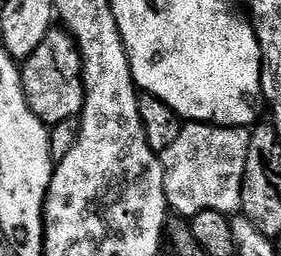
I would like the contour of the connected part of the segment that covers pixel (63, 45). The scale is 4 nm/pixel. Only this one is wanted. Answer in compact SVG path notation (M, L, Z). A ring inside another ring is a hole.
M52 27L45 35L41 47L37 47L37 51L27 53L25 59L27 62L22 62L21 65L23 94L33 111L33 115L37 115L37 119L41 119L43 124L48 127L61 123L70 117L79 117L83 112L83 60L71 34L62 27Z

